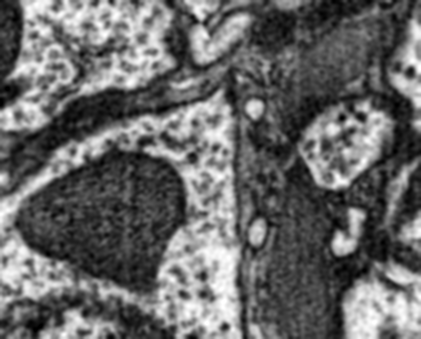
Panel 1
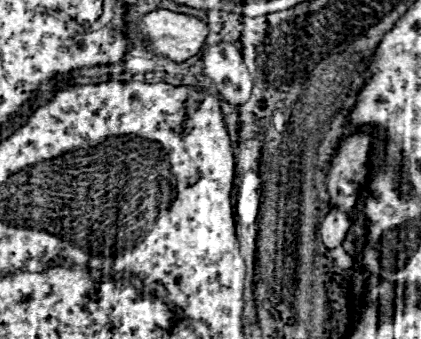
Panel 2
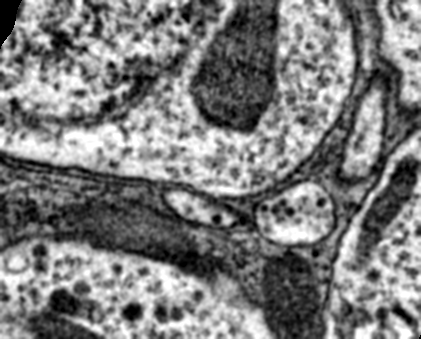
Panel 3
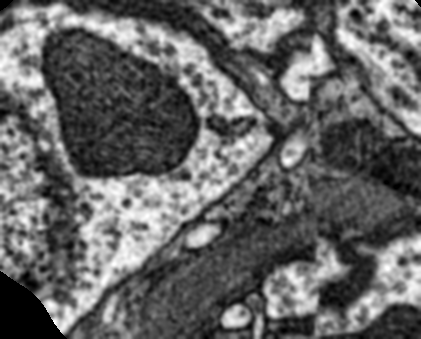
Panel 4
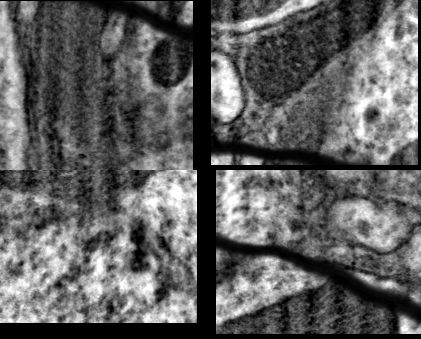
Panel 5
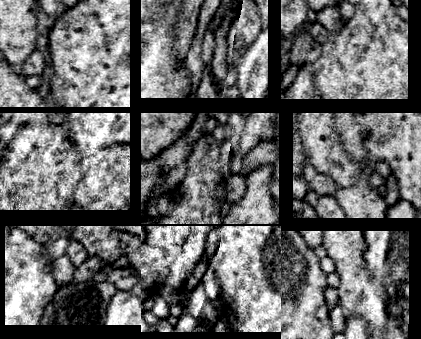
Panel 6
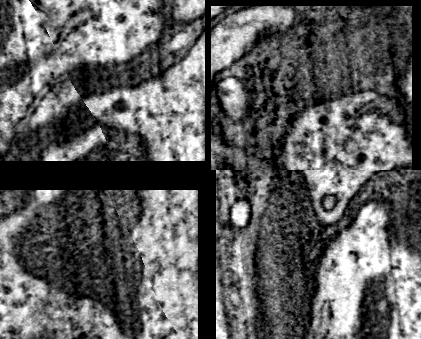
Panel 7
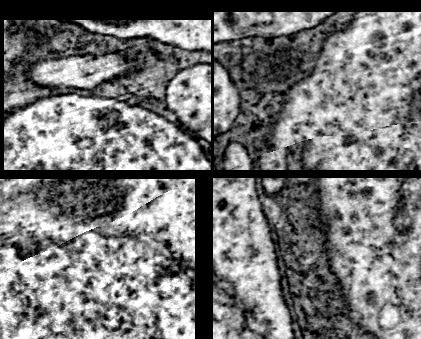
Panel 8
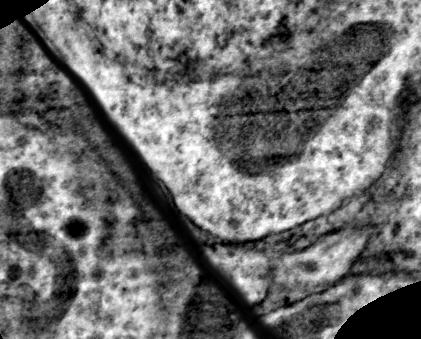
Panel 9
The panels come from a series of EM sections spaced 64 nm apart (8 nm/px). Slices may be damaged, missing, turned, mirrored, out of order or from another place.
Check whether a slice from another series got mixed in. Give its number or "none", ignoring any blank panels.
6

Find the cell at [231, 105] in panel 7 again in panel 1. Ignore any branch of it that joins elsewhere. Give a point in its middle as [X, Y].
[255, 107]

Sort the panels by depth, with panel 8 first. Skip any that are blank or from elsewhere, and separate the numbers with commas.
8, 3, 9, 5, 2, 4, 1, 7

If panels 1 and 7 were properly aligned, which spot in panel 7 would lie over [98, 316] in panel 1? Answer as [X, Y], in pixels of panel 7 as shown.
[79, 335]

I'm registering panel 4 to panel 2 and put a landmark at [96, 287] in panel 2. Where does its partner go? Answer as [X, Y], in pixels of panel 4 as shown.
[47, 164]

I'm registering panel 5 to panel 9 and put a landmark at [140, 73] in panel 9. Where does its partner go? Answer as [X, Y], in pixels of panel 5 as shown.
[188, 261]

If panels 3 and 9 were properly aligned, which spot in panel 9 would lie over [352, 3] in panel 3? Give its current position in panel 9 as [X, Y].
[410, 127]

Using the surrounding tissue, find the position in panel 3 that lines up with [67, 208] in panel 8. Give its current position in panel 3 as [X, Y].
[231, 58]

